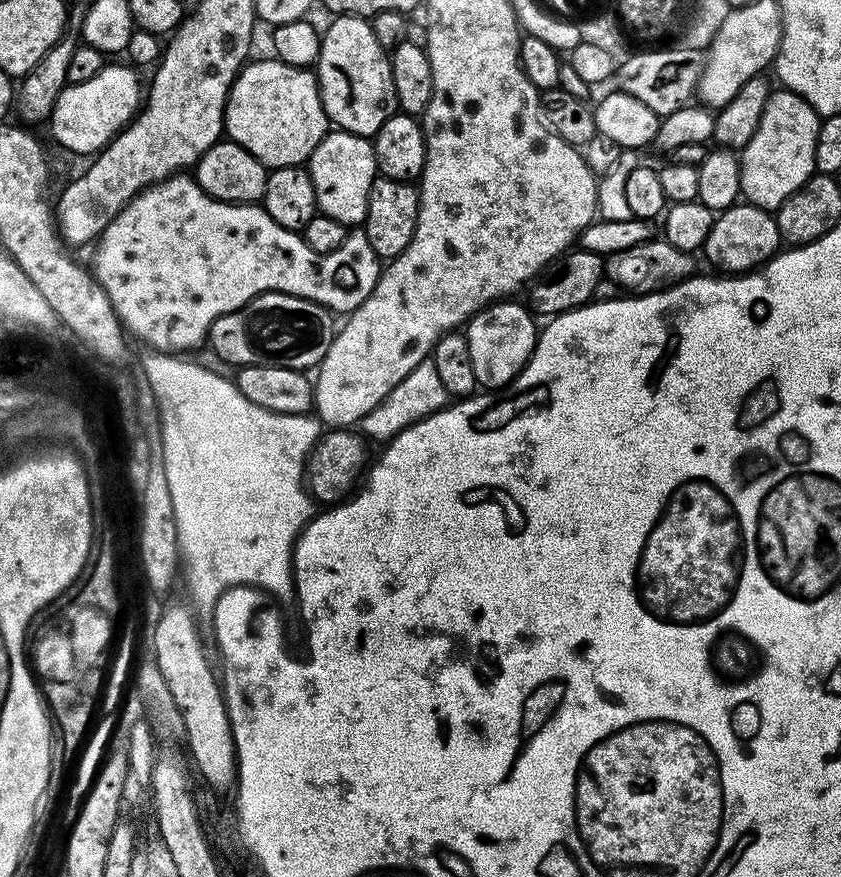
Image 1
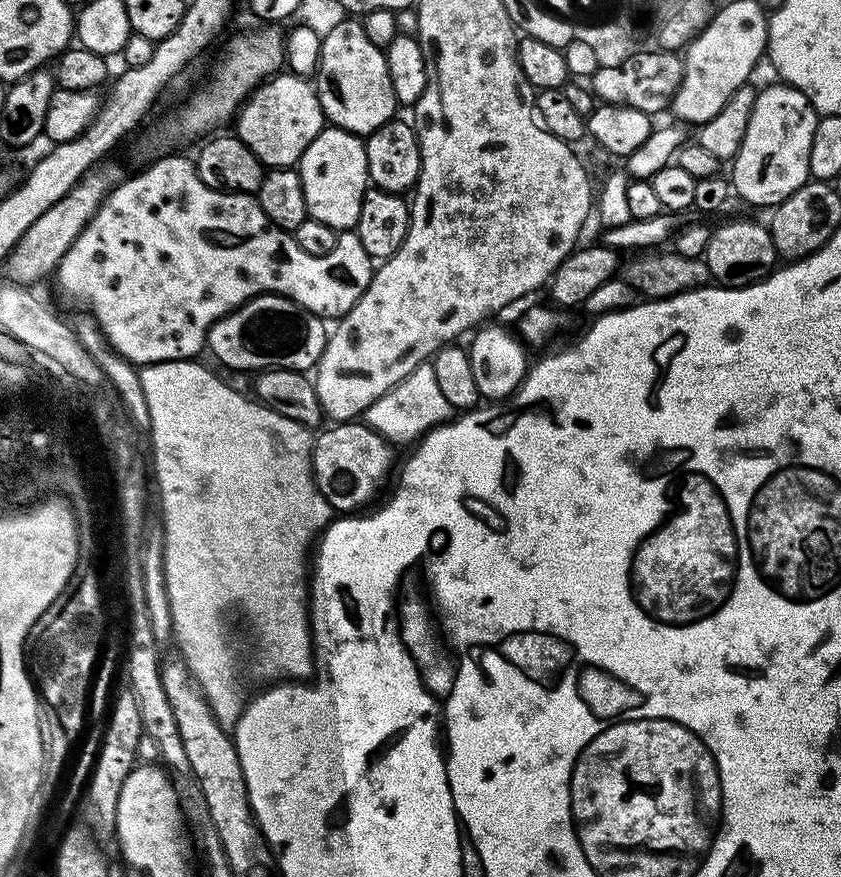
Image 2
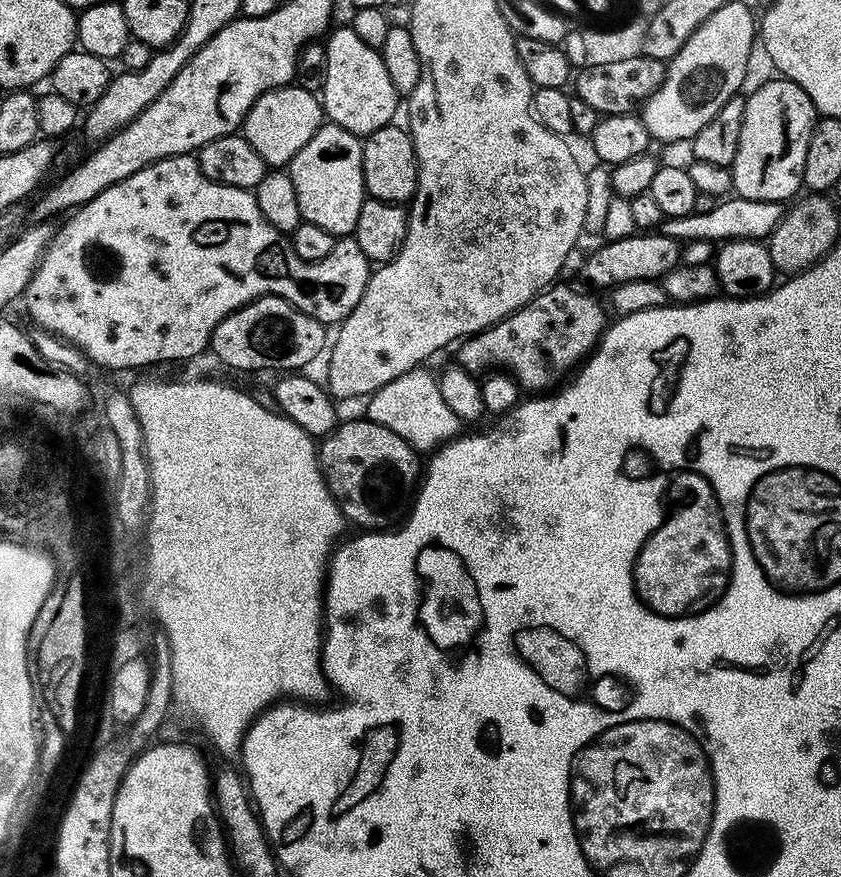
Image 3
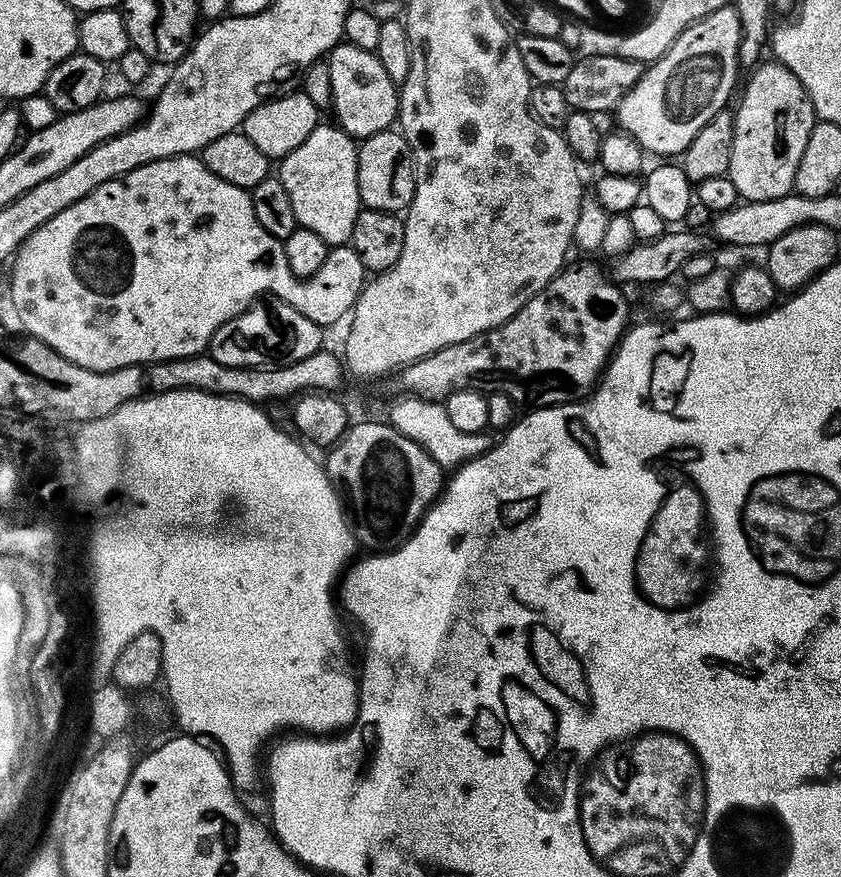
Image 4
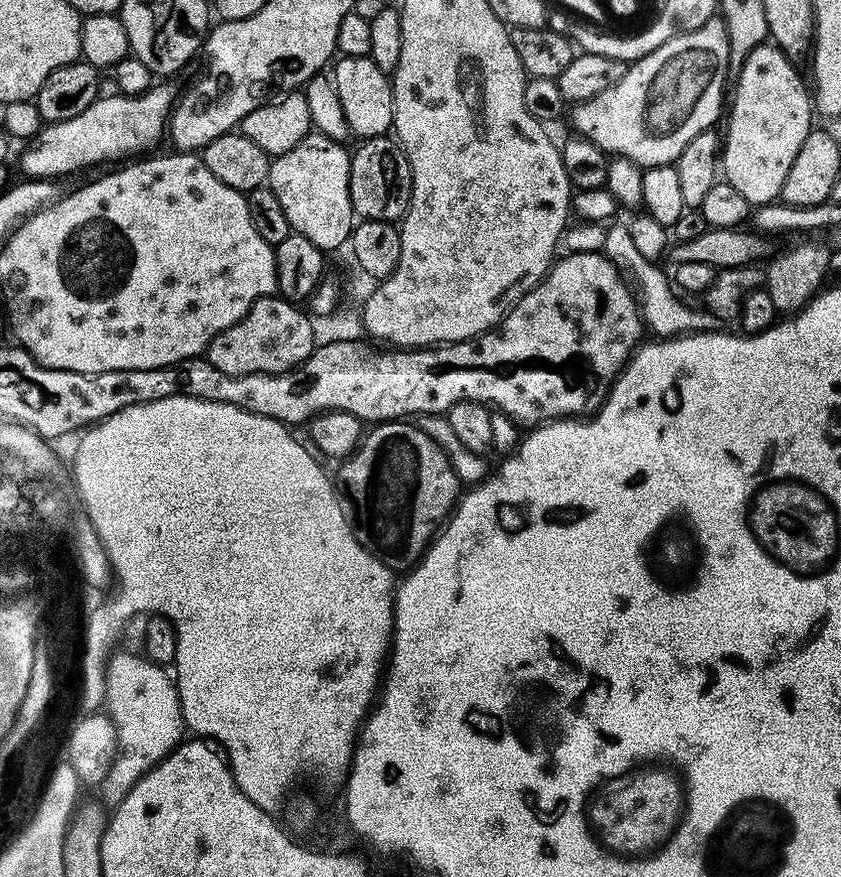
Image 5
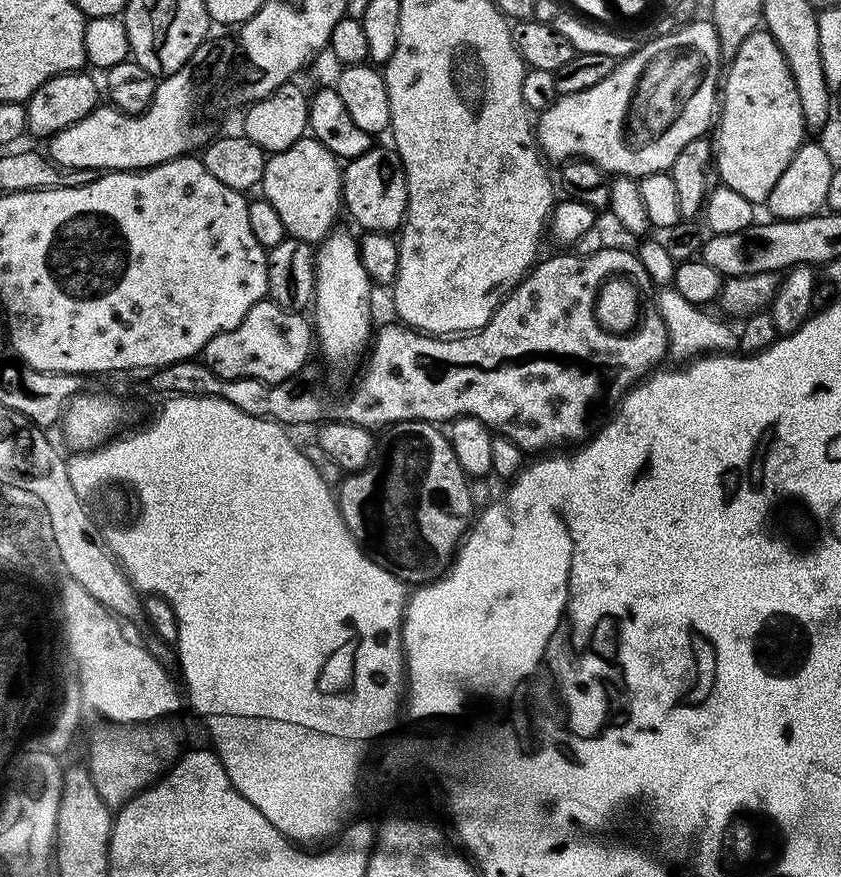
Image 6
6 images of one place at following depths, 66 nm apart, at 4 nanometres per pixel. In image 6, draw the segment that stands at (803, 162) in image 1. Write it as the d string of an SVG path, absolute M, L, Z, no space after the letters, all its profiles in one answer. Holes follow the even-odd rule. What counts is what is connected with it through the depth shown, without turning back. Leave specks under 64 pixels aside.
M767 30L752 32L742 42L737 56L727 65L726 75L722 80L722 103L718 108L718 127L715 132L714 169L720 176L721 185L730 190L738 190L738 194L742 194L742 198L747 200L767 201L770 190L774 190L774 182L782 178L782 170L790 166L790 158L794 158L794 154L806 140L802 105L794 78L791 77L782 50Z

